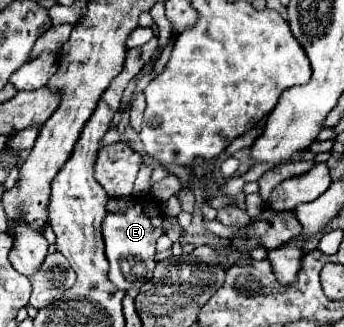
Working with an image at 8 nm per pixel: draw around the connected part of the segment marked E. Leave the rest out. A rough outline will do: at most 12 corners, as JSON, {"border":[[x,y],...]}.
{"border":[[150,194],[102,222],[108,278],[140,288],[156,268],[166,234]]}

